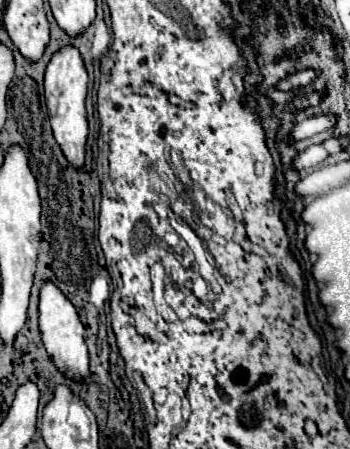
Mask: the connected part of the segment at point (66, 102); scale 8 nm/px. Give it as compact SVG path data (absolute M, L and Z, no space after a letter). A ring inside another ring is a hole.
M74 47L60 49L46 67L44 89L46 89L46 105L48 105L52 133L64 157L74 169L82 169L86 159L86 141L88 141L88 119L86 119L86 105L84 105L86 87L88 87L88 75L78 49Z

